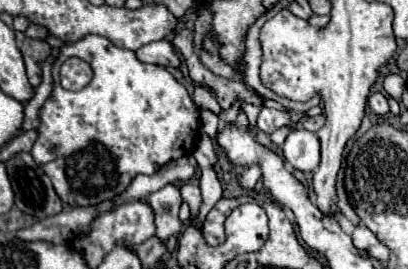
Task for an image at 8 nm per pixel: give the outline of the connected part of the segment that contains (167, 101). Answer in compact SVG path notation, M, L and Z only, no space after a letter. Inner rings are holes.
M85 36L85 40L61 48L61 54L53 66L53 94L39 110L37 140L31 148L31 156L39 166L43 164L41 168L51 178L63 204L97 206L123 194L137 174L151 176L167 162L193 154L197 136L199 110L195 108L185 86L179 84L163 66L141 64L135 52L117 48L103 36ZM71 56L89 62L93 68L93 80L79 92L69 92L59 84L59 66ZM85 108L91 108L91 118L85 118Z

